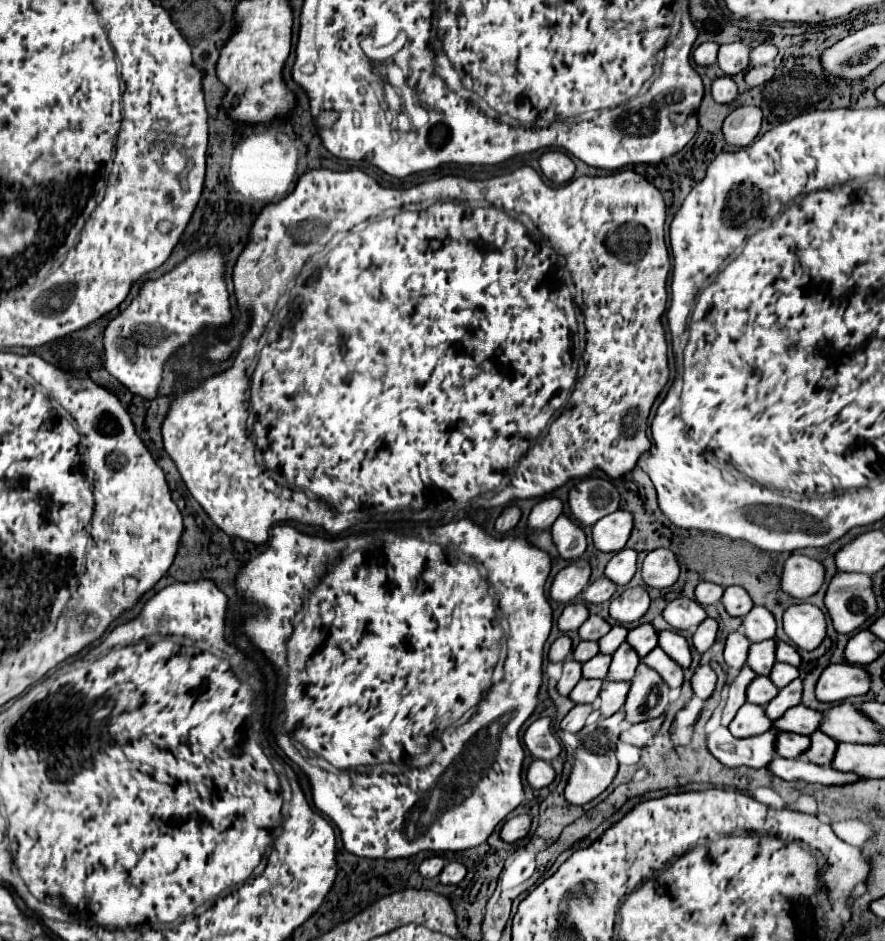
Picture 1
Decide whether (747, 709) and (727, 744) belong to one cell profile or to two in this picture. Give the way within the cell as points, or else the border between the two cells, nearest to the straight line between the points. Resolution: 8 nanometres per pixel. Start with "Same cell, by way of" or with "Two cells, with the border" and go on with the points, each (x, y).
Two cells, with the border (728, 727), (735, 737), (745, 738), (754, 737), (755, 735), (762, 735), (763, 733), (769, 731), (769, 729), (771, 729), (772, 726)

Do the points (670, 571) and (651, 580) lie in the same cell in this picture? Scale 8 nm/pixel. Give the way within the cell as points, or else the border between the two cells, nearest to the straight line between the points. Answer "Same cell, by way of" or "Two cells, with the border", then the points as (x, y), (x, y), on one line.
Same cell, by way of (661, 580)

